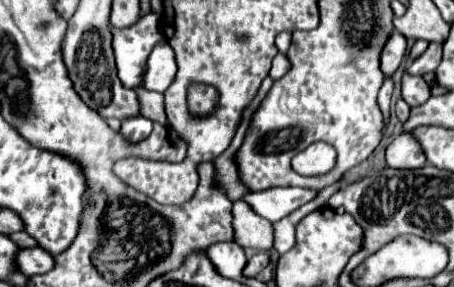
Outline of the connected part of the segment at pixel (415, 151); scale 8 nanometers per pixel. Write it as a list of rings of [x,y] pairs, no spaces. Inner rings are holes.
[[[401,133],[387,147],[387,167],[419,169],[419,167],[425,167],[425,163],[427,163],[427,159],[425,159],[419,143],[415,143],[415,139],[407,133]]]

